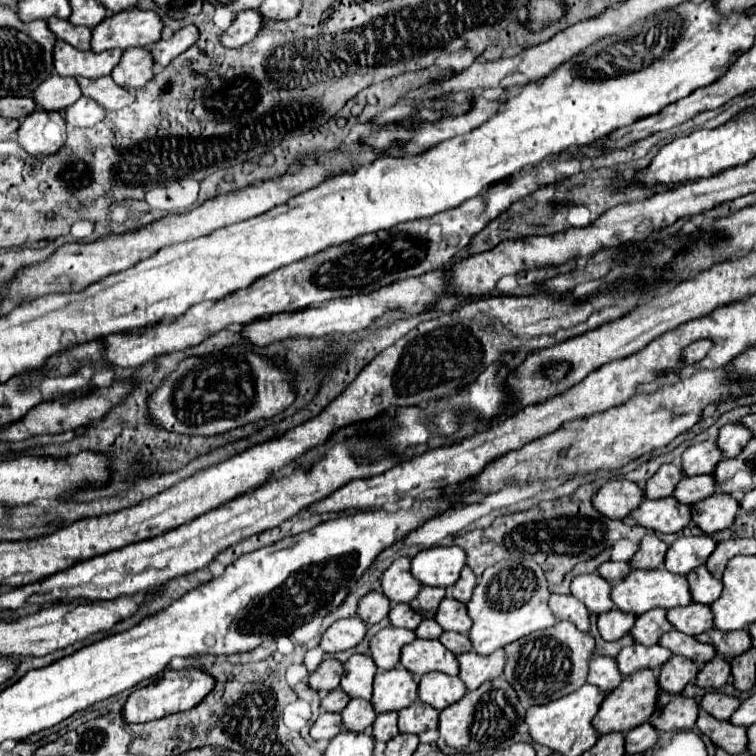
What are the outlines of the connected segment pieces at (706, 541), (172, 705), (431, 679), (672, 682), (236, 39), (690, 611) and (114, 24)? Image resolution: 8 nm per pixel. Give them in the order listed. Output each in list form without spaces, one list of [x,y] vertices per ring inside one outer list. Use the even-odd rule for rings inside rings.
[[[711,535],[679,537],[665,555],[665,569],[671,573],[687,575],[699,565],[705,565],[709,555],[715,551],[717,541]]]
[[[183,669],[183,671],[165,671],[163,677],[159,677],[157,681],[149,683],[143,689],[137,689],[129,695],[121,717],[127,723],[147,723],[151,719],[161,719],[165,715],[171,713],[179,713],[179,711],[187,711],[195,705],[199,705],[203,701],[203,697],[213,689],[213,677],[199,671],[199,669]]]
[[[439,671],[425,673],[419,681],[419,699],[433,705],[435,709],[445,709],[457,703],[467,693],[465,683],[455,675],[445,675]]]
[[[673,655],[659,673],[659,687],[669,693],[681,693],[687,683],[695,681],[699,673],[699,667],[695,661],[689,661],[687,657]]]
[[[249,9],[243,13],[239,11],[233,25],[221,35],[221,43],[225,47],[241,47],[249,43],[263,27],[265,27],[265,19],[261,17],[259,11],[255,9]]]
[[[691,603],[685,607],[669,609],[667,619],[673,623],[673,627],[677,631],[683,631],[687,635],[699,635],[699,633],[715,627],[711,607],[703,605],[703,603]]]
[[[137,7],[125,9],[107,17],[93,29],[91,49],[101,53],[115,47],[149,47],[161,39],[161,31],[163,19],[157,11],[143,11]]]

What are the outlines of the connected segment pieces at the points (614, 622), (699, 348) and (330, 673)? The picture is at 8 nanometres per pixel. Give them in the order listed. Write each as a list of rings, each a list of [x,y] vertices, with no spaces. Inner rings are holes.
[[[611,609],[611,611],[599,615],[597,627],[599,627],[599,633],[605,641],[615,641],[631,631],[635,619],[637,617],[631,613],[623,613],[621,609]]]
[[[701,339],[701,341],[691,343],[689,347],[683,349],[683,361],[681,361],[681,365],[683,367],[691,367],[691,365],[699,363],[707,355],[707,351],[711,347],[713,347],[713,341],[711,339]]]
[[[327,657],[319,669],[309,677],[309,685],[317,691],[333,691],[339,687],[339,681],[343,677],[343,663],[335,657]]]

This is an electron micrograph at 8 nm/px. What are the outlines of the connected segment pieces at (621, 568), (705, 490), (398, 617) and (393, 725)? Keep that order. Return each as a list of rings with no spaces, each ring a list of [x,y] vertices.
[[[607,561],[607,563],[599,565],[597,571],[607,581],[621,581],[623,577],[627,577],[627,573],[631,573],[631,565],[627,561]]]
[[[695,475],[695,477],[683,477],[675,489],[675,497],[683,503],[695,505],[697,501],[703,501],[715,493],[715,477],[709,475]]]
[[[397,603],[393,605],[393,611],[389,615],[391,623],[397,627],[407,627],[407,629],[417,629],[417,625],[421,623],[421,615],[417,611],[411,609],[411,605],[407,603]]]
[[[379,713],[373,723],[373,737],[377,741],[389,741],[399,733],[397,713]]]

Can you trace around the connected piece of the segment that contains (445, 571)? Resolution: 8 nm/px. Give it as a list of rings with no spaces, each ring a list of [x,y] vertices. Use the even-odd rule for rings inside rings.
[[[431,547],[419,551],[411,561],[411,573],[431,587],[451,587],[465,567],[467,553],[461,547]]]

